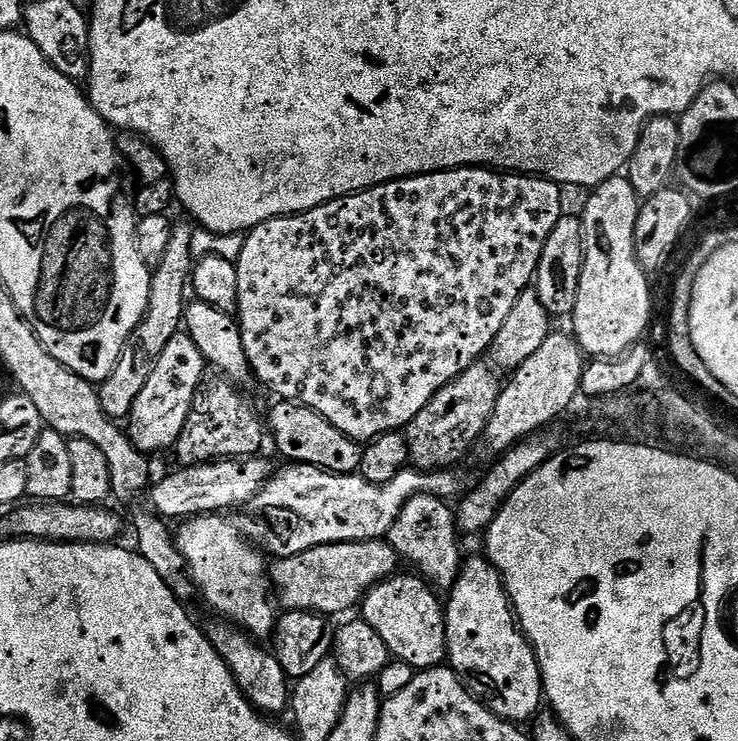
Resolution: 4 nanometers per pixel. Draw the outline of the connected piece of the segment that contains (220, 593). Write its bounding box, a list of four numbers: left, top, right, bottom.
[174,514,278,638]

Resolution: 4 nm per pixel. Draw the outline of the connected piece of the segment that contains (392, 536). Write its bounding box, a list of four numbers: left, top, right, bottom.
[386,496,462,590]

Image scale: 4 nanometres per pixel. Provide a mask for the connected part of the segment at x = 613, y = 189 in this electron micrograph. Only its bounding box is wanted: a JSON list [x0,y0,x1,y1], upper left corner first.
[570,175,652,358]

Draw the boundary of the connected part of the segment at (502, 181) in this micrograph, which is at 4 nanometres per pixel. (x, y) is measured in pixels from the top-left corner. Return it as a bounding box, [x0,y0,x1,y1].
[235,166,565,442]

